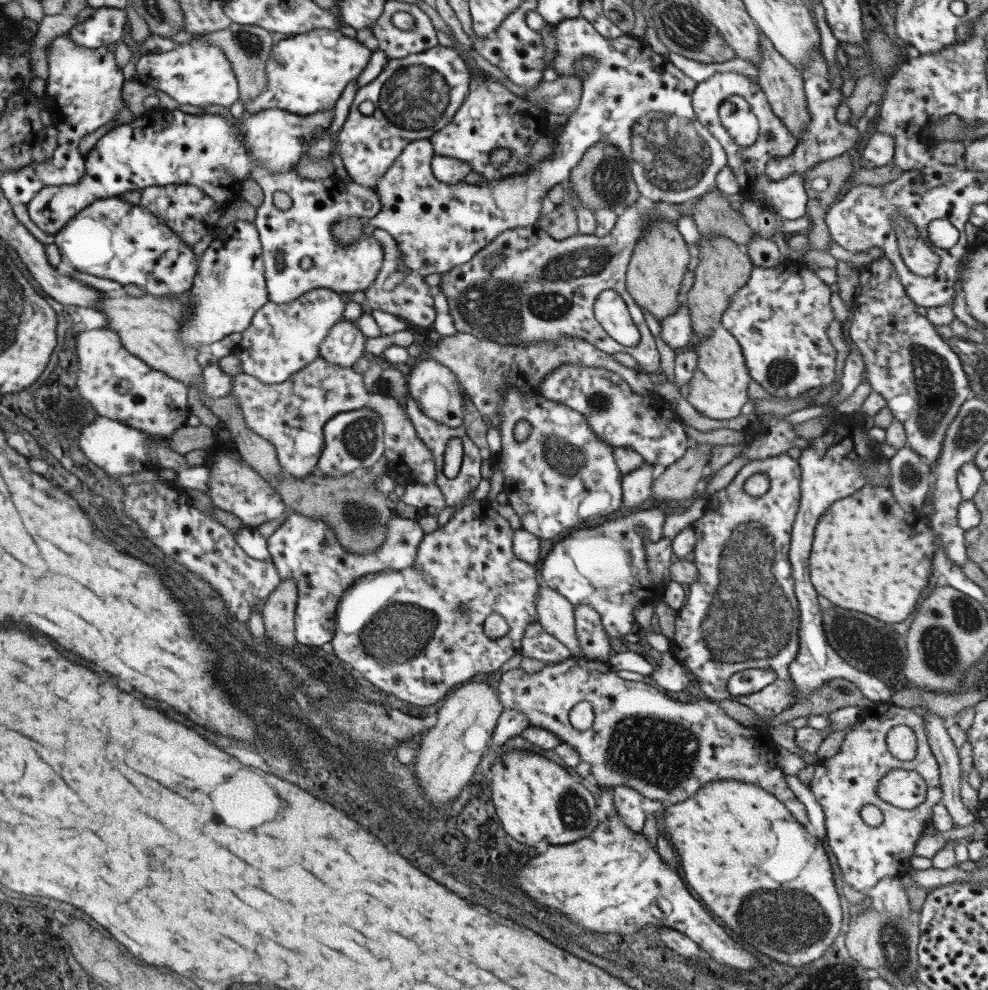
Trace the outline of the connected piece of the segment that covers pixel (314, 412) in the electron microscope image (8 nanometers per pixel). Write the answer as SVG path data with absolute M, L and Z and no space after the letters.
M315 358L311 364L289 376L281 384L261 384L255 376L237 374L231 376L229 400L237 400L237 408L245 428L265 440L269 440L277 450L277 460L281 472L293 478L307 478L323 450L323 426L337 414L371 410L383 420L383 444L385 456L395 472L413 484L433 484L435 482L435 460L425 444L417 438L413 422L407 418L393 398L381 394L365 394L363 376L353 368L331 366L323 358Z

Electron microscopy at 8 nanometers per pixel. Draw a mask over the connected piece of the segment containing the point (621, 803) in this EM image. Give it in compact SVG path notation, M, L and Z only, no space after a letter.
M613 788L613 806L617 810L617 814L621 816L623 824L635 832L641 834L643 822L645 822L645 814L647 814L647 804L645 798L637 792L633 792L631 788Z

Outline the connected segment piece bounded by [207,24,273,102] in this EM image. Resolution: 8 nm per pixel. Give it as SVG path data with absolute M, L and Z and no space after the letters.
M229 24L223 30L207 34L207 38L213 44L217 44L223 50L225 58L229 60L229 64L233 68L233 74L235 74L235 80L237 80L237 86L239 86L239 98L243 102L251 100L249 96L255 96L257 92L261 92L265 88L265 84L267 84L267 78L265 78L265 60L269 58L269 52L273 48L269 30L259 28L259 26L247 26L247 24L245 26L243 24Z

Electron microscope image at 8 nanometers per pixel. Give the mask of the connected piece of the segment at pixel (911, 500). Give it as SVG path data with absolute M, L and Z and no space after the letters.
M907 444L889 458L891 484L889 490L893 498L905 512L919 512L923 508L925 496L931 484L931 470L925 458L921 458Z

